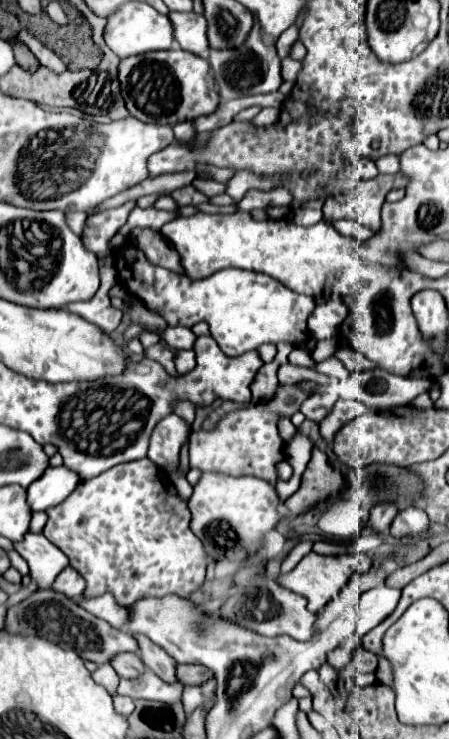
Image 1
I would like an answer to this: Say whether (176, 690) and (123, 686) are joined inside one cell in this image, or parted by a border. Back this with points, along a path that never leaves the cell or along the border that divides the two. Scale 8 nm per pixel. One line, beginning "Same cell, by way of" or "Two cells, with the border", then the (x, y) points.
Same cell, by way of (153, 693)

